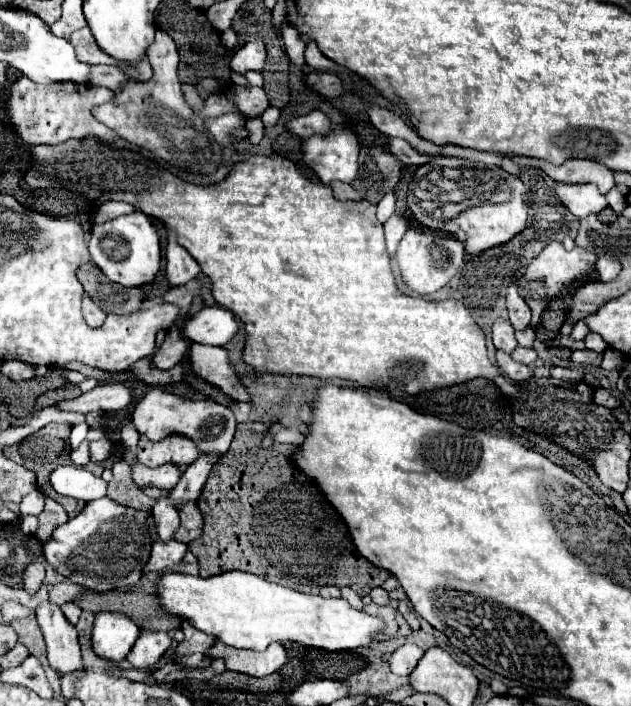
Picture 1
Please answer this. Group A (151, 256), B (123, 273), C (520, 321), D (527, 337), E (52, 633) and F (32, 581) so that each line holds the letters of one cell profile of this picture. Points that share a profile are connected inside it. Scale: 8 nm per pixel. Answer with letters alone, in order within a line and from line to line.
A B
C
D
E
F

